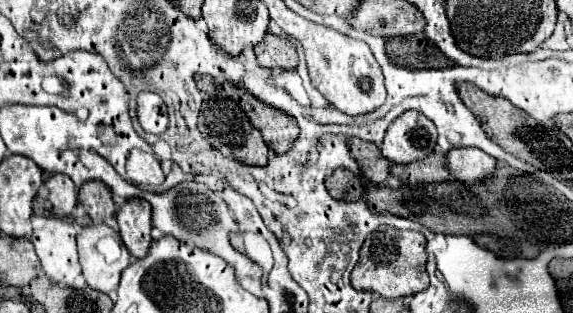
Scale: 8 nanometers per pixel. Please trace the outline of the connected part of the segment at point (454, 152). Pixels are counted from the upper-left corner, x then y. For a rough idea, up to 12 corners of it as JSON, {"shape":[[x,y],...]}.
{"shape":[[475,147],[447,151],[453,181],[473,185],[495,173],[497,161]]}

